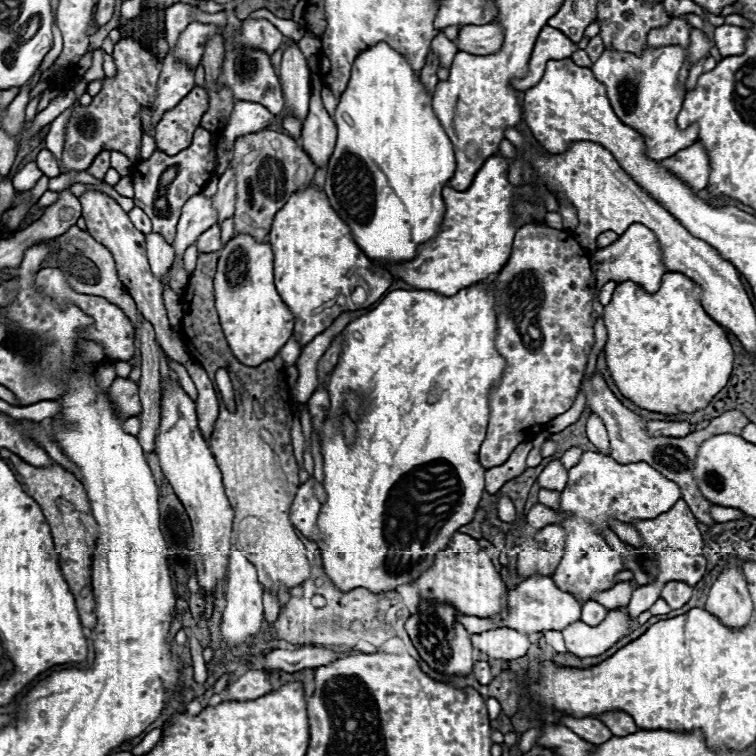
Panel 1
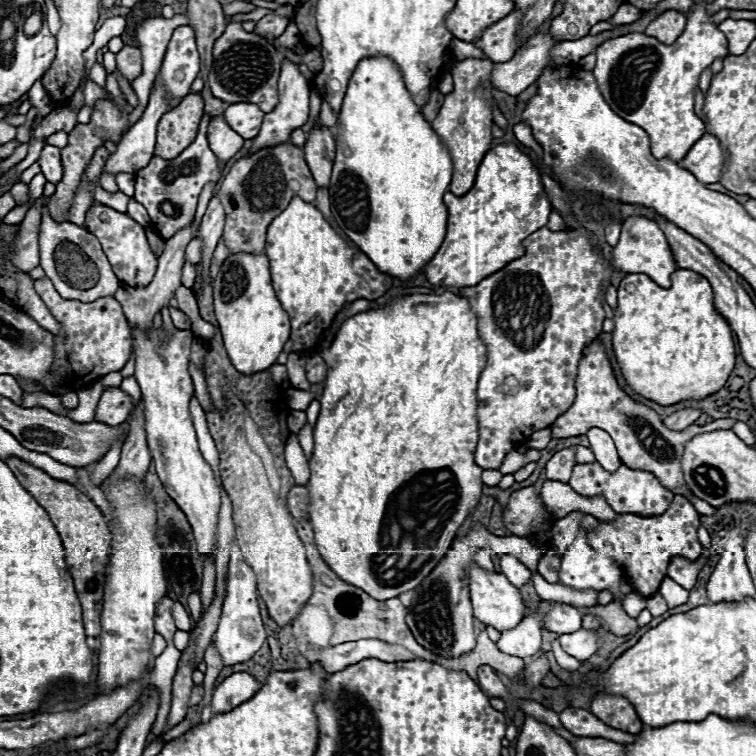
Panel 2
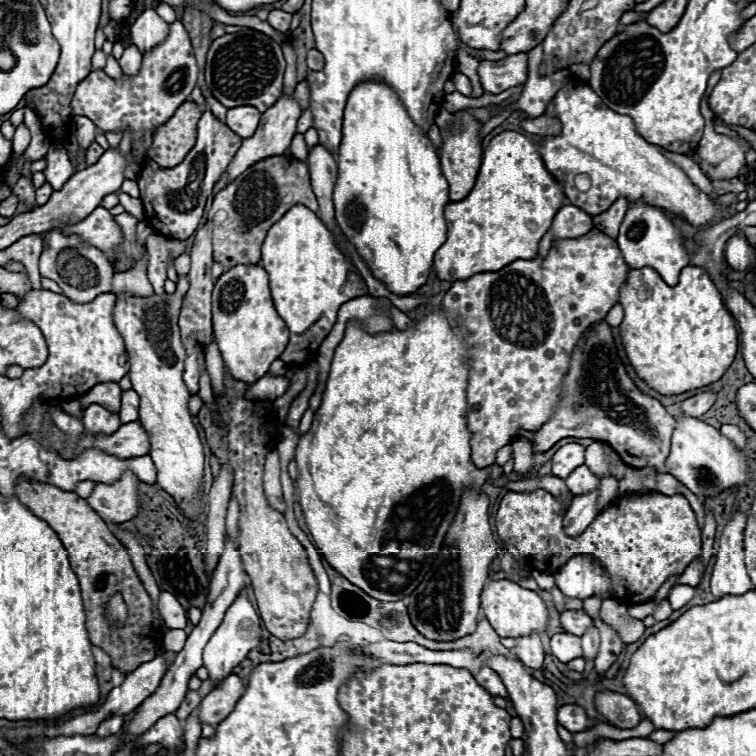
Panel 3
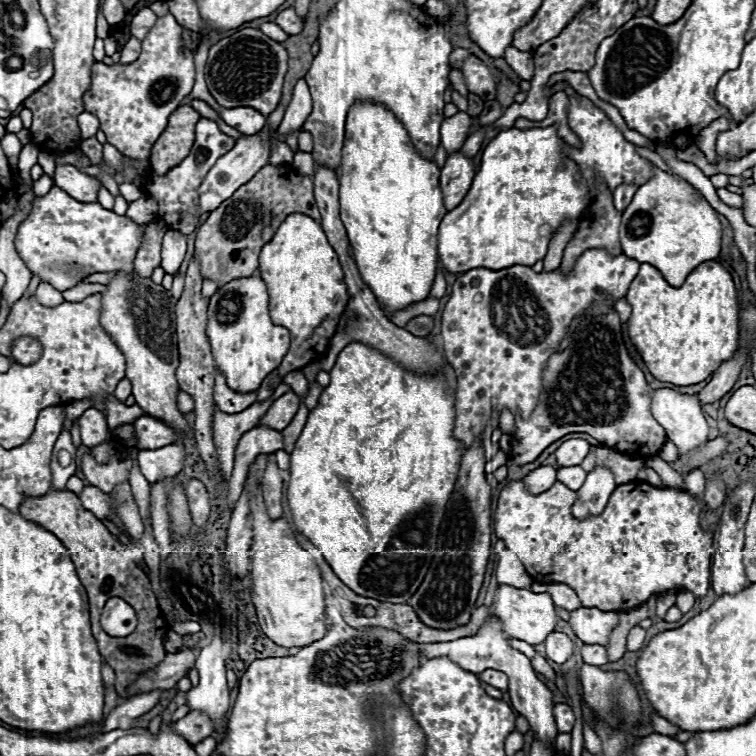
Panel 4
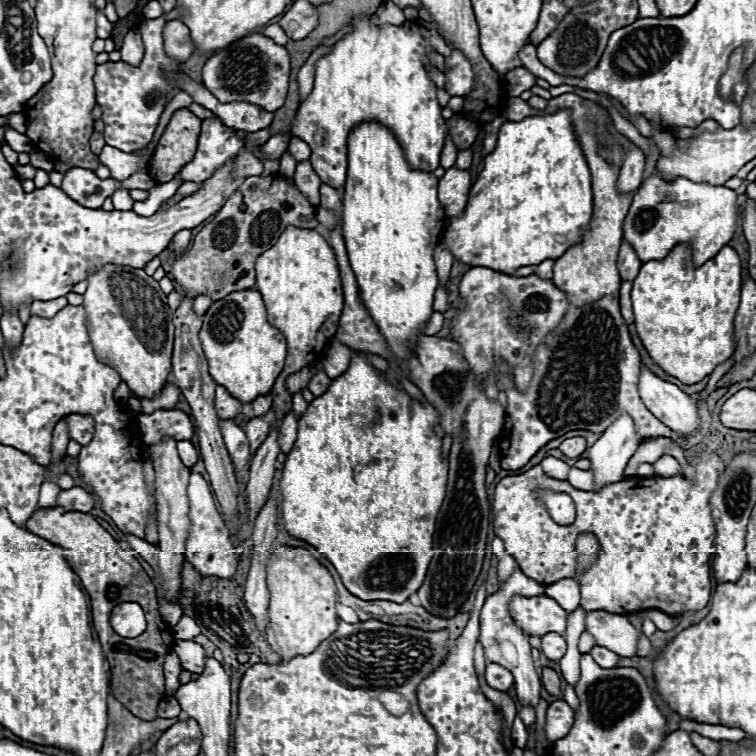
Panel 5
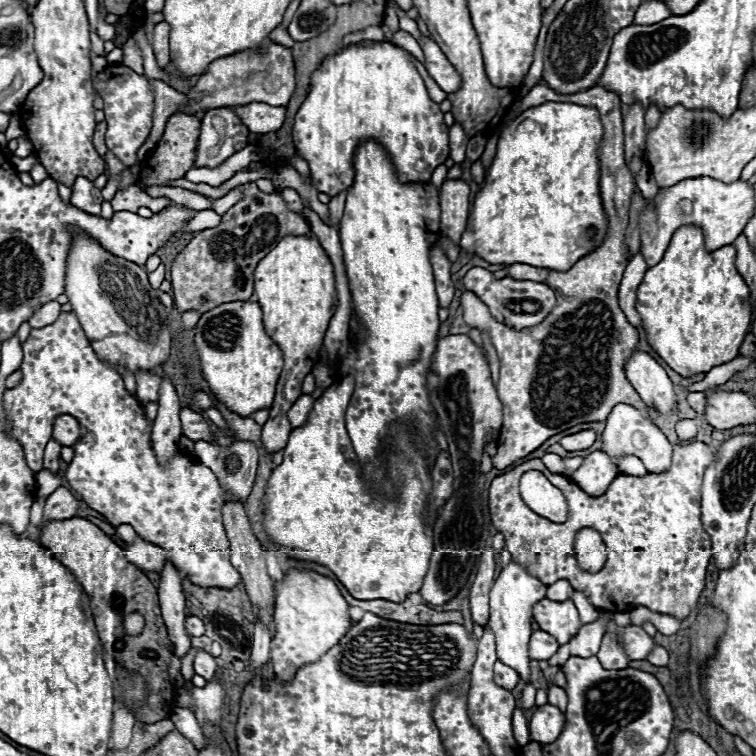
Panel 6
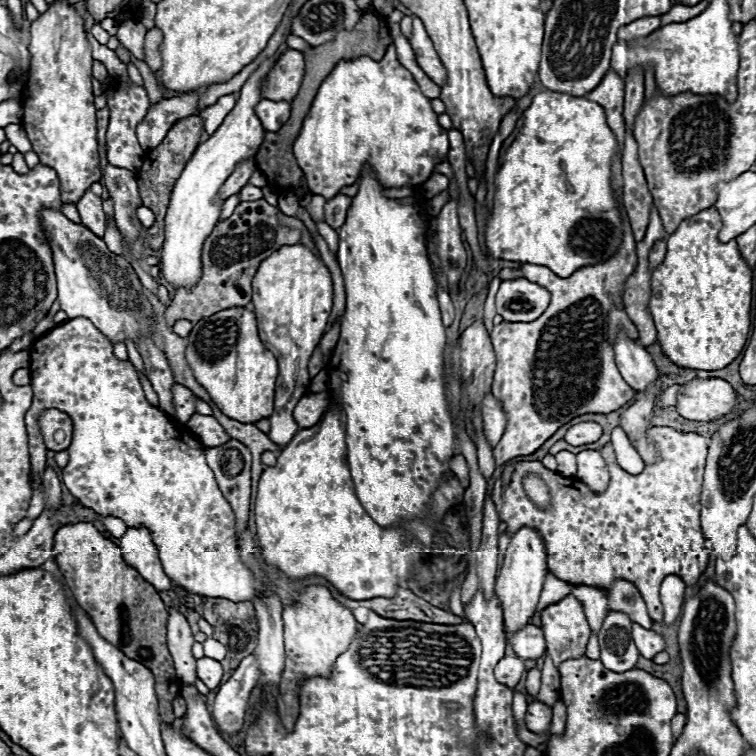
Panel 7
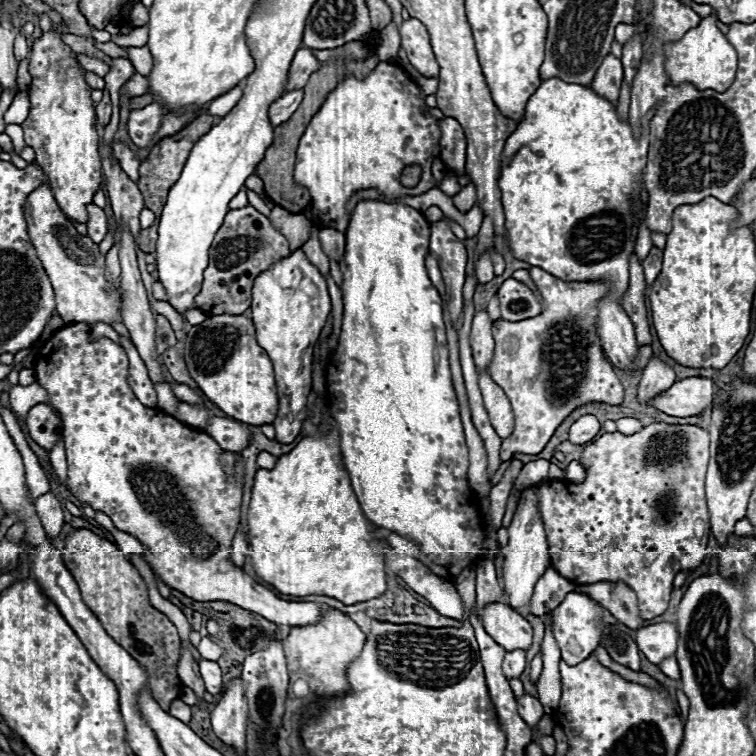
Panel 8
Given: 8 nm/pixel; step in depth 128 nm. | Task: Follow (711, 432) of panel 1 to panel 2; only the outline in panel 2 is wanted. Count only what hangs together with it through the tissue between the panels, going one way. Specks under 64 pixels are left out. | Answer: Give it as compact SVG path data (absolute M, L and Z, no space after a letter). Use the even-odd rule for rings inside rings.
M592 340L586 348L584 354L578 362L578 374L576 374L576 400L574 404L558 416L558 420L550 426L552 438L570 438L570 436L582 436L586 434L592 426L606 430L612 440L616 442L618 456L622 464L628 468L638 468L638 470L648 470L652 472L666 488L674 490L680 488L680 494L686 496L688 488L684 484L684 476L680 472L680 456L684 450L684 442L688 442L696 432L710 432L716 428L732 428L736 420L732 418L720 418L714 420L712 424L706 426L688 426L684 430L670 430L664 426L662 418L648 406L632 400L622 386L618 384L612 362L606 356L604 344L600 340Z

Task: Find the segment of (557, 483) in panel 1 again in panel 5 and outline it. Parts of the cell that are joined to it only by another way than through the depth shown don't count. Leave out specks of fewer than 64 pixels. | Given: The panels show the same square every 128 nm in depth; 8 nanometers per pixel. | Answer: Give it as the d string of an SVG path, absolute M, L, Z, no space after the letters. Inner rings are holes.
M580 436L568 438L568 440L564 440L564 442L560 444L560 450L562 450L568 458L580 458L580 454L586 452L586 448L588 448L586 438L580 438Z

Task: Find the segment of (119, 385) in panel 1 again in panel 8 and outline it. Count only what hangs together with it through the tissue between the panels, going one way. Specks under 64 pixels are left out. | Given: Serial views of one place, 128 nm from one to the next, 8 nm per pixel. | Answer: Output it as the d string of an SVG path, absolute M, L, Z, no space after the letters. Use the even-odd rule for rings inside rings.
M36 404L28 410L24 428L28 428L32 440L46 450L50 450L62 438L62 420L46 404Z

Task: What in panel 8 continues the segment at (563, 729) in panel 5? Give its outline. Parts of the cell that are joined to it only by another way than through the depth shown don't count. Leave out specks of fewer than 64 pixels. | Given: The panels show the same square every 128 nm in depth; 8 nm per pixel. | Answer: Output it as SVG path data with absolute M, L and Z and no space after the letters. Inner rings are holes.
M522 694L520 698L518 698L518 712L520 712L520 716L530 724L530 726L536 726L538 724L538 720L542 718L542 704L538 702L538 698L534 698L534 696L530 696L530 694Z

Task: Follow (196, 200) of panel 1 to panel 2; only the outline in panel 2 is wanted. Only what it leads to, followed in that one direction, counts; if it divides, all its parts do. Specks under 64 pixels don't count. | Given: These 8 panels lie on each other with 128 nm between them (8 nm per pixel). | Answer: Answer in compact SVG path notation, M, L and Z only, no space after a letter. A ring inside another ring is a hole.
M190 224L188 228L176 232L176 236L172 236L172 240L166 242L166 250L162 252L160 260L158 260L158 270L156 270L156 276L154 280L142 290L142 288L130 288L130 286L120 286L118 292L114 294L114 298L122 304L122 310L128 318L128 322L132 324L138 324L140 328L144 328L148 332L150 324L152 324L152 318L154 314L168 304L170 296L174 294L174 290L180 286L180 270L184 266L184 248L188 246L188 242L192 240L192 234L194 234L194 224Z

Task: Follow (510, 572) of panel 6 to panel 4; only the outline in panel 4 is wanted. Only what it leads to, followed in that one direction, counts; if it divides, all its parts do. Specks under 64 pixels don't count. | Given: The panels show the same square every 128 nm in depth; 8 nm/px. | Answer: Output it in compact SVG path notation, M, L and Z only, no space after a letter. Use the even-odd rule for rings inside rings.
M488 616L486 622L480 626L480 630L470 636L470 638L460 638L460 640L452 640L452 642L434 642L434 644L422 644L420 650L424 652L426 658L436 658L436 656L450 656L452 660L456 660L456 664L460 664L462 668L480 674L486 668L496 668L500 672L504 672L508 676L508 692L512 698L512 706L518 714L526 716L530 722L530 728L534 730L534 734L542 740L550 740L554 742L558 736L556 730L556 722L552 716L552 692L546 688L544 682L540 682L540 678L536 676L532 662L516 648L510 646L510 638L502 632L502 622L496 616Z

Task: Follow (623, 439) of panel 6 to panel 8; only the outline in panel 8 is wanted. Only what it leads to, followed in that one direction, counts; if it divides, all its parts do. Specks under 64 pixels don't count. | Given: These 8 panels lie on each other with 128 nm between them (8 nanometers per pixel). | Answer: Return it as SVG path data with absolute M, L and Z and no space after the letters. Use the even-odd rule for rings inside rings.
M652 356L642 370L642 378L638 384L638 402L642 406L652 400L652 396L660 394L664 388L670 388L676 382L676 372L670 364L660 360L658 356Z

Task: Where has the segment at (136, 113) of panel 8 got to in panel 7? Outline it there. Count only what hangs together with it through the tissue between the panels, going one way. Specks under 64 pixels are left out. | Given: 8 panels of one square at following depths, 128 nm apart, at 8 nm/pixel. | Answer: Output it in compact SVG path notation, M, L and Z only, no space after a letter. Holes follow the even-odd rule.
M204 88L184 94L184 96L176 96L176 98L162 98L160 102L152 104L148 114L144 116L144 120L136 128L140 146L144 150L156 148L164 140L166 132L174 126L174 122L194 114L202 92L204 92Z

